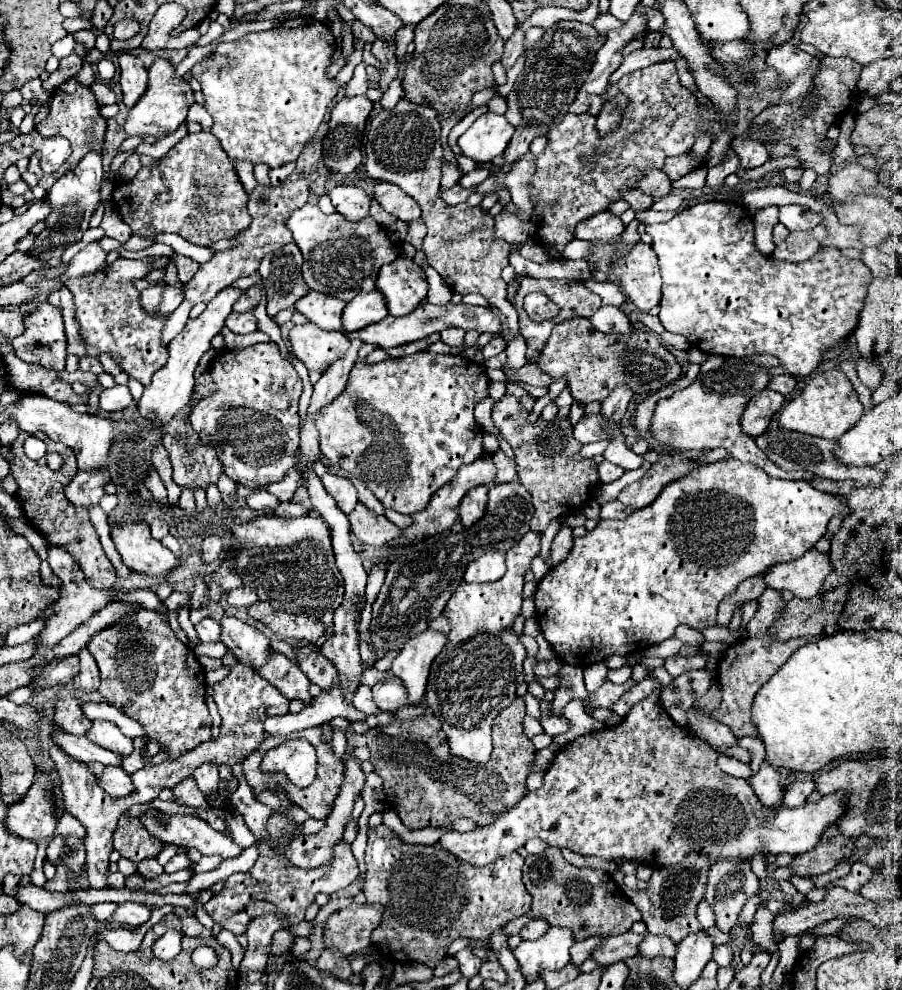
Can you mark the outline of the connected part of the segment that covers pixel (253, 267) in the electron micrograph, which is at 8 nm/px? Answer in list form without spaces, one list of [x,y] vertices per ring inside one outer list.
[[[295,178],[295,180],[287,180],[281,186],[257,186],[251,196],[249,196],[249,216],[251,216],[251,224],[235,234],[235,238],[231,238],[235,242],[233,248],[227,250],[217,250],[213,254],[213,258],[205,264],[199,266],[197,274],[185,284],[185,298],[181,302],[181,306],[171,314],[171,318],[167,320],[165,328],[163,328],[163,344],[169,344],[169,338],[175,336],[175,332],[181,332],[189,320],[189,312],[197,302],[209,302],[217,292],[221,292],[223,288],[227,288],[233,280],[241,278],[241,276],[251,276],[253,272],[257,272],[259,262],[265,254],[277,252],[281,250],[287,242],[291,242],[291,232],[285,228],[285,218],[291,210],[301,208],[307,202],[309,196],[309,182],[303,178]]]

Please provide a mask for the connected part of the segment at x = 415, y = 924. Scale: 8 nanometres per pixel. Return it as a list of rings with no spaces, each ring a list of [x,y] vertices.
[[[385,824],[371,828],[365,850],[365,864],[367,864],[367,880],[363,884],[363,894],[367,896],[369,904],[383,904],[385,914],[381,924],[373,930],[371,942],[375,948],[389,960],[399,962],[421,962],[429,968],[435,968],[447,954],[447,948],[457,938],[473,938],[473,940],[487,940],[493,930],[501,924],[519,918],[529,912],[531,896],[527,894],[521,868],[523,858],[513,852],[489,866],[471,866],[449,852],[445,852],[439,844],[433,846],[407,846],[397,834],[393,834]]]

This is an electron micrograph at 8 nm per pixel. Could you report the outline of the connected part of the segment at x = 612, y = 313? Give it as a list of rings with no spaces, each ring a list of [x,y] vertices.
[[[601,306],[589,320],[599,332],[631,332],[631,322],[617,306]]]

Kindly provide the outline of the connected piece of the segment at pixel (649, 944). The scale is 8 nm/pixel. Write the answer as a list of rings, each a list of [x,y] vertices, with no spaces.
[[[645,934],[645,938],[639,942],[639,956],[645,958],[655,958],[655,956],[667,956],[673,958],[677,946],[667,938],[667,936],[653,936],[653,934]]]

